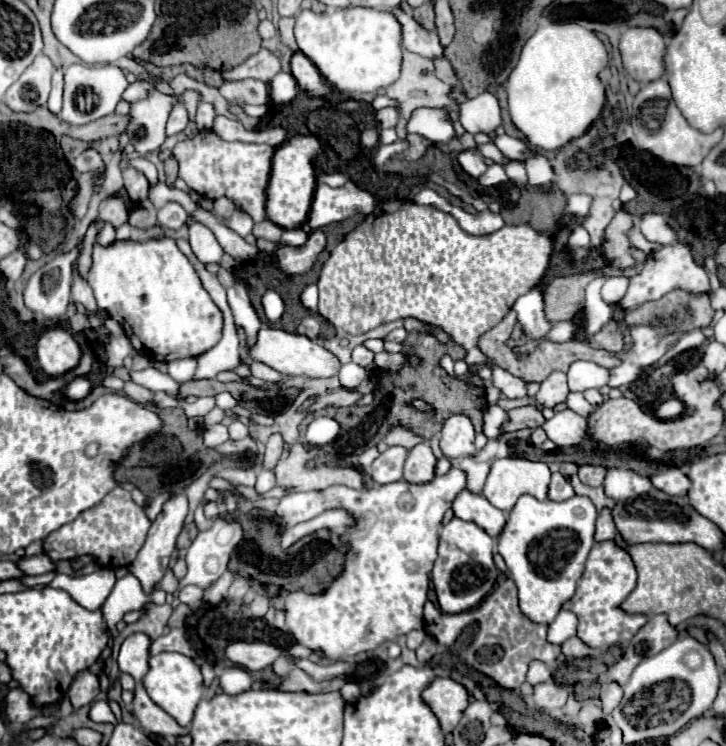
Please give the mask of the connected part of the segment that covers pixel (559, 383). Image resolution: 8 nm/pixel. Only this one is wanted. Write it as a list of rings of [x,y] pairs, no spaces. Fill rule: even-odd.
[[[552,372],[552,374],[550,374],[550,378],[546,380],[546,386],[540,386],[540,390],[542,390],[542,392],[546,390],[546,398],[544,398],[544,396],[540,396],[540,392],[538,392],[536,400],[538,400],[538,402],[542,402],[542,406],[546,406],[546,408],[554,408],[556,404],[560,404],[560,402],[566,402],[566,396],[568,396],[566,374],[564,374],[564,372]]]

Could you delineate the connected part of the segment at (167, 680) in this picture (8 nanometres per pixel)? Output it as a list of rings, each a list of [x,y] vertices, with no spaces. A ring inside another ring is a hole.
[[[162,652],[150,658],[150,670],[142,680],[148,696],[154,704],[158,704],[164,712],[168,712],[180,726],[190,726],[194,718],[194,710],[204,696],[204,682],[198,664],[178,652]]]

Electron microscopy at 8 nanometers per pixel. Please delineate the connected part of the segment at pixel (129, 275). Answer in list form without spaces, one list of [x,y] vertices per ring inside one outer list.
[[[172,238],[148,240],[148,242],[114,242],[110,246],[94,244],[94,264],[86,280],[94,290],[98,308],[108,310],[110,318],[122,324],[132,346],[154,362],[172,362],[180,358],[198,358],[200,354],[214,348],[222,336],[222,310],[212,302],[204,290],[198,274],[194,272],[188,258],[178,250]]]

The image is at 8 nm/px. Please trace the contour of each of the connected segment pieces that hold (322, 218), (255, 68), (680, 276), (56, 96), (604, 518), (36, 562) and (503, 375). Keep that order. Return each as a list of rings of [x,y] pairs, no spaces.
[[[348,182],[348,186],[342,188],[330,188],[328,184],[318,184],[308,226],[312,230],[318,230],[322,226],[342,222],[356,212],[370,214],[374,210],[372,202],[376,202],[376,198],[366,190],[360,190],[354,182]]]
[[[260,50],[258,54],[252,54],[248,60],[244,60],[240,66],[224,70],[224,78],[274,78],[280,72],[280,58],[272,54],[270,50]]]
[[[676,244],[676,246],[666,246],[662,248],[660,252],[654,252],[646,258],[644,262],[644,268],[630,278],[630,286],[628,286],[628,292],[626,296],[622,298],[622,308],[626,310],[634,310],[638,308],[640,304],[648,302],[648,300],[658,300],[662,298],[666,292],[674,290],[674,288],[682,288],[682,290],[688,290],[688,292],[696,292],[696,294],[702,294],[702,292],[708,292],[710,290],[710,278],[708,278],[708,272],[696,264],[696,260],[692,258],[692,250],[690,246],[686,244]]]
[[[56,68],[54,76],[52,76],[52,92],[48,98],[48,110],[58,114],[60,106],[62,106],[62,72],[64,68]]]
[[[602,508],[598,512],[598,522],[596,522],[596,540],[612,540],[616,538],[616,526],[612,520],[612,510]]]
[[[38,554],[38,556],[22,556],[16,566],[24,572],[24,574],[46,574],[50,570],[54,570],[52,560],[46,554]]]
[[[492,370],[492,382],[506,398],[526,398],[528,396],[526,382],[508,374],[506,370]]]

